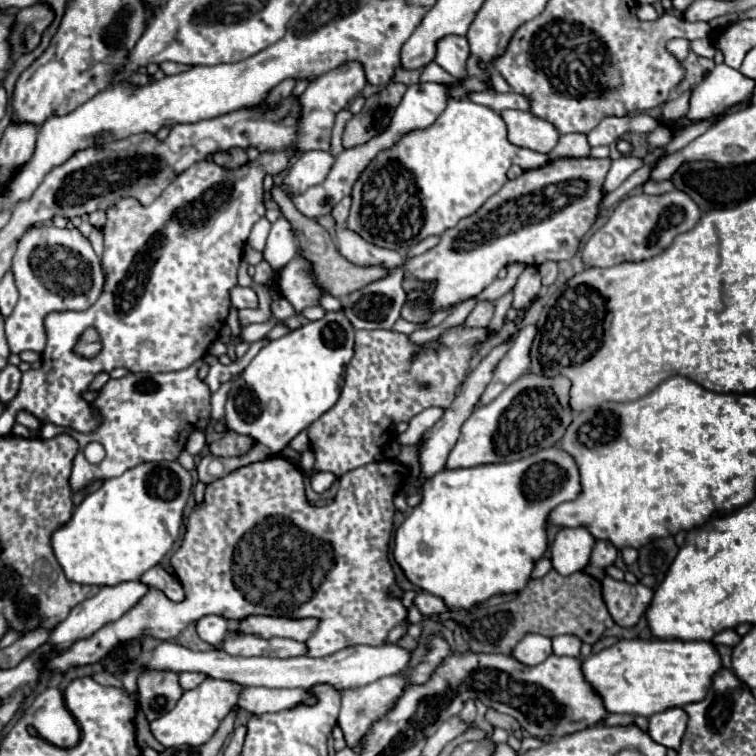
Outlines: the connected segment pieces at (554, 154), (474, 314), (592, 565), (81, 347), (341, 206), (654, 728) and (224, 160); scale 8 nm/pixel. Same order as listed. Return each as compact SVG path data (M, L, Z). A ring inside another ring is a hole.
M569 133L569 135L561 135L559 143L555 145L555 149L549 153L549 159L557 159L563 155L571 155L571 157L587 157L591 151L587 137L581 133Z
M489 301L477 303L477 307L467 317L467 325L471 325L471 327L487 327L489 321L493 319L493 311L495 311L495 307Z
M597 541L593 547L593 553L591 553L591 559L585 567L585 573L589 573L595 579L603 579L607 567L611 567L615 563L617 555L619 555L619 551L611 543Z
M83 333L81 339L79 339L79 343L77 343L77 347L75 347L75 353L81 355L81 357L85 357L85 359L93 359L101 351L101 345L99 347L93 347L93 345L99 345L99 339L91 339L91 335ZM91 341L95 341L95 343L91 343Z
M351 197L343 199L341 203L337 203L337 205L333 207L331 215L335 217L335 221L337 221L339 225L345 225L345 221L347 221L347 215L349 215L349 207L351 207Z
M669 707L649 717L649 733L657 743L663 743L669 749L679 749L687 721L689 715L683 707Z
M235 149L235 151L227 151L227 153L215 153L213 161L217 165L221 165L223 169L239 169L239 167L249 163L249 157L247 157L245 151Z

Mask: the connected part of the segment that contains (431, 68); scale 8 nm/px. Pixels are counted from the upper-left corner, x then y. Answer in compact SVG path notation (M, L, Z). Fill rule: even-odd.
M429 63L427 67L423 67L423 73L421 73L421 83L427 83L427 81L439 81L439 83L453 83L455 79L451 75L447 75L447 71L443 71L437 63Z

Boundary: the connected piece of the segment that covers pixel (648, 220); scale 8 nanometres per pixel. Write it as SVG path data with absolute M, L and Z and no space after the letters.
M671 191L663 195L633 195L623 199L609 221L593 233L581 251L585 265L589 267L613 267L623 261L643 261L663 253L671 241L697 225L701 211L697 203L685 191Z

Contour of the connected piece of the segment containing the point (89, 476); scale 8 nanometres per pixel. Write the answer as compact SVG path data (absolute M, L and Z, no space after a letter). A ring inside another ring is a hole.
M195 361L191 367L171 373L129 373L123 379L109 379L109 383L101 389L99 399L93 401L93 407L101 413L103 423L97 431L83 435L69 427L59 427L53 423L45 423L41 427L43 439L53 439L61 433L71 435L79 443L79 453L73 463L71 473L71 489L83 489L95 479L111 479L119 477L123 471L145 463L145 461L173 461L181 453L187 443L189 433L195 429L205 429L211 421L211 403L209 403L209 387L197 377L203 361ZM97 441L105 447L105 459L97 465L91 465L83 449L87 443Z

